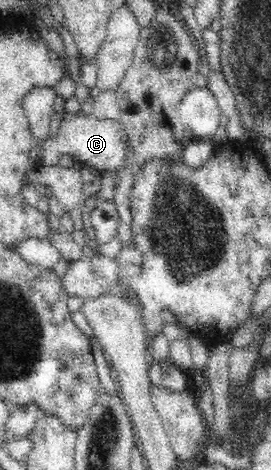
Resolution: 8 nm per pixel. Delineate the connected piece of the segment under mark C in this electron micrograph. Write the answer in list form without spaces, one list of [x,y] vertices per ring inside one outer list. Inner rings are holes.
[[[66,112],[62,116],[57,135],[53,139],[41,142],[40,165],[56,166],[59,164],[60,154],[67,154],[78,162],[78,165],[92,167],[100,174],[104,170],[116,171],[123,166],[124,162],[122,134],[125,134],[125,127],[122,126],[119,119],[98,120],[92,114],[85,116]]]

